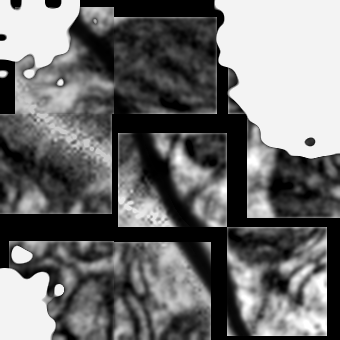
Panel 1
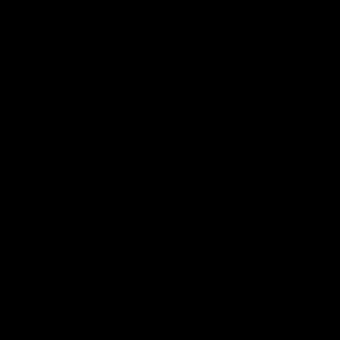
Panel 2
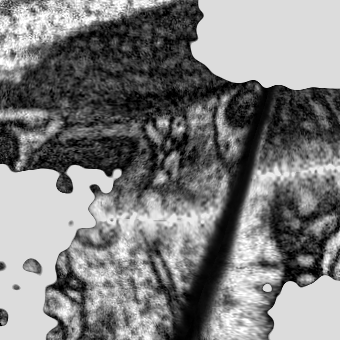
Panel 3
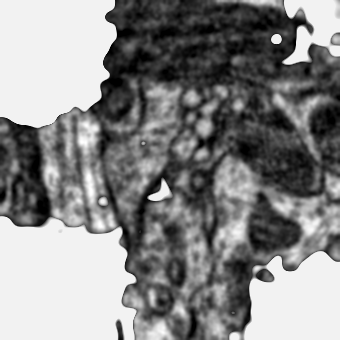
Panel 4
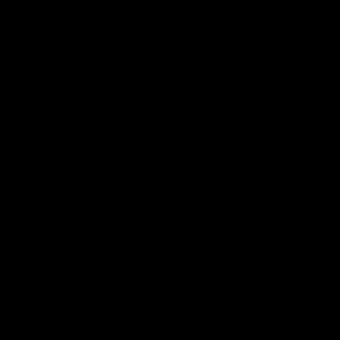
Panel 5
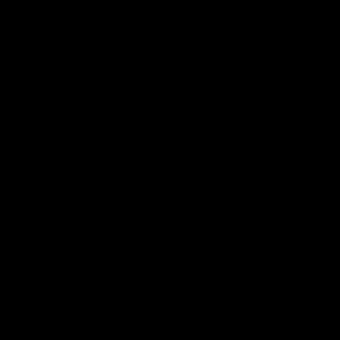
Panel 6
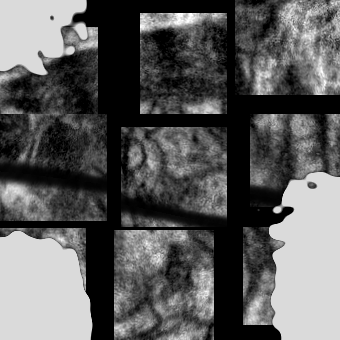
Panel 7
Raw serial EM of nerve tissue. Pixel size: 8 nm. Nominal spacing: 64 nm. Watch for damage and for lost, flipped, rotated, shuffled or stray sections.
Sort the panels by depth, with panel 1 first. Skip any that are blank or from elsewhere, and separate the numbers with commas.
1, 3, 4, 7

